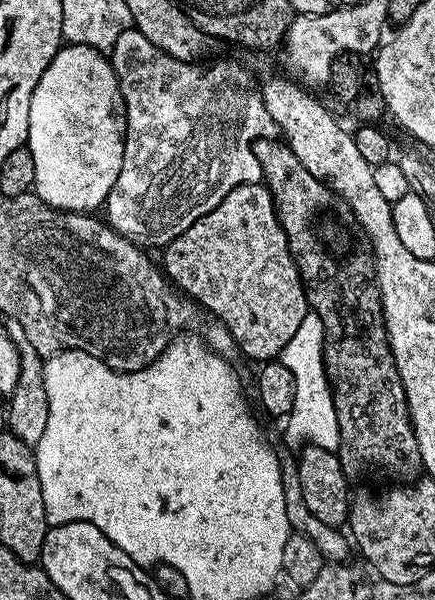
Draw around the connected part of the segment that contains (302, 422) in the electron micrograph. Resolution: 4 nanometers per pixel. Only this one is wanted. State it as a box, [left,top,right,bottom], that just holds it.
[280,311,339,452]

